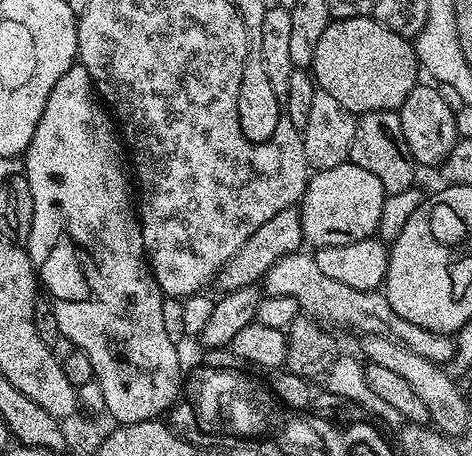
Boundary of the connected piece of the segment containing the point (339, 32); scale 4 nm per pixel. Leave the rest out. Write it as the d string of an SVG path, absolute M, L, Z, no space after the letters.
M356 16L355 18L347 18L346 20L330 19L327 30L323 30L322 36L319 37L319 46L315 46L315 58L313 59L313 67L311 69L311 75L318 89L327 94L331 94L331 98L335 98L335 102L339 102L339 106L343 106L348 110L348 112L354 114L400 109L401 104L407 98L407 94L411 94L411 90L419 82L417 72L419 73L419 65L414 45L410 43L406 37L395 34L391 30L387 30L380 22L370 18L369 16Z

